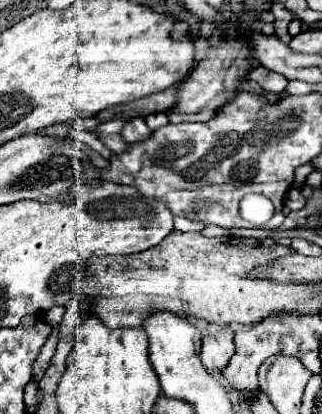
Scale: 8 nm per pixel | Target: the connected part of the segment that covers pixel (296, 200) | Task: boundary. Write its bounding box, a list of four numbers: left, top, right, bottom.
[285,187,306,210]

